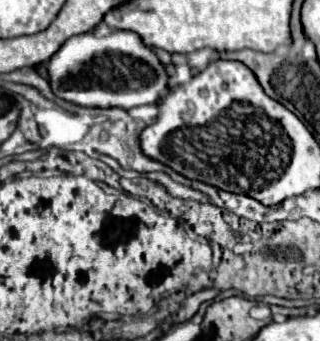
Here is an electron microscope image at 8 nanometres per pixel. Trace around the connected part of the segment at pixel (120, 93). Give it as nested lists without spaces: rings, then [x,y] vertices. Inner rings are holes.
[[[115,30],[113,34],[101,38],[91,32],[71,36],[45,66],[51,92],[57,98],[83,108],[129,110],[141,104],[155,104],[169,86],[169,78],[159,58],[135,32],[129,30]]]

